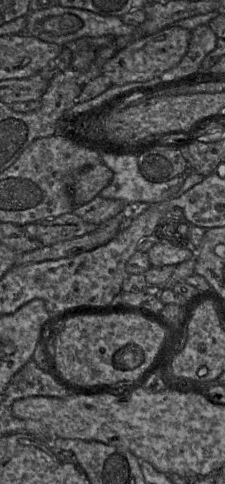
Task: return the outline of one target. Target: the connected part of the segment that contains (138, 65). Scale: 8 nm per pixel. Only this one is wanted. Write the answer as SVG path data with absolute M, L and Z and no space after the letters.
M176 25L135 39L104 64L102 75L109 78L113 86L160 78L164 72L175 67L182 60L188 50L190 39L191 31Z

